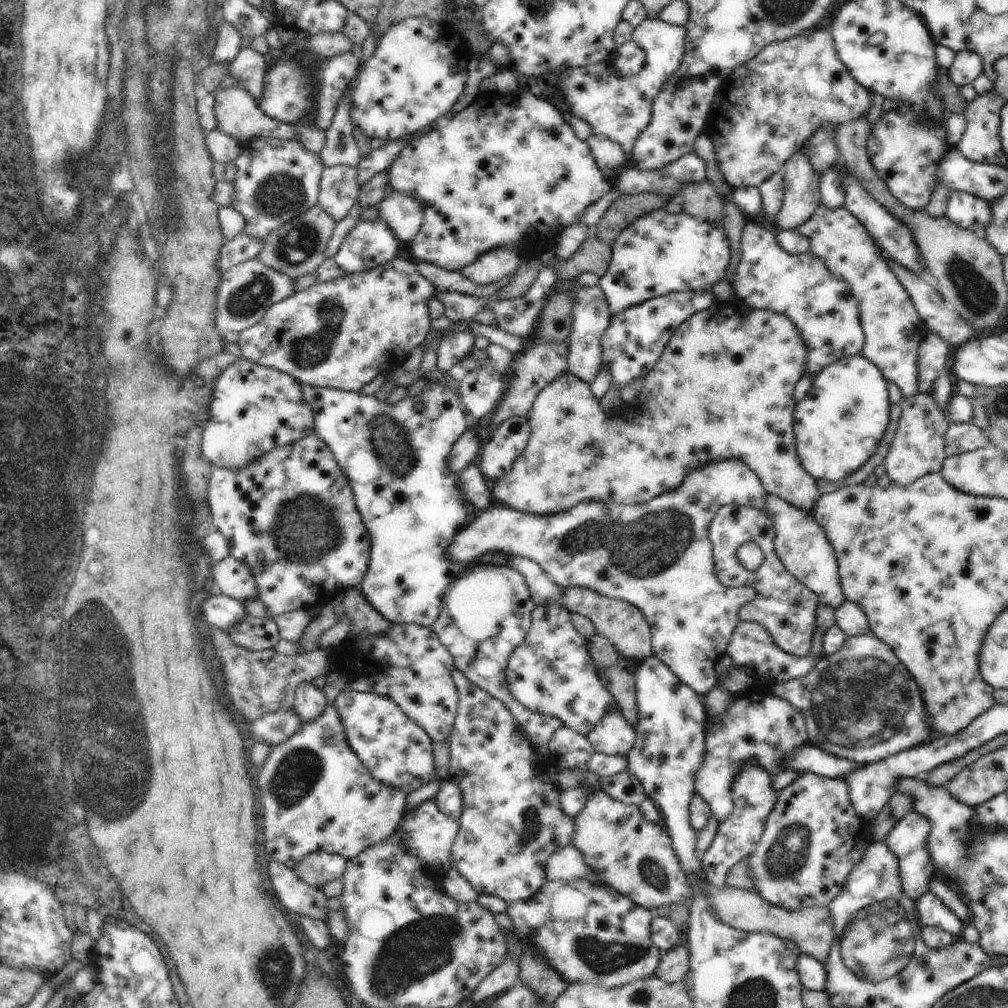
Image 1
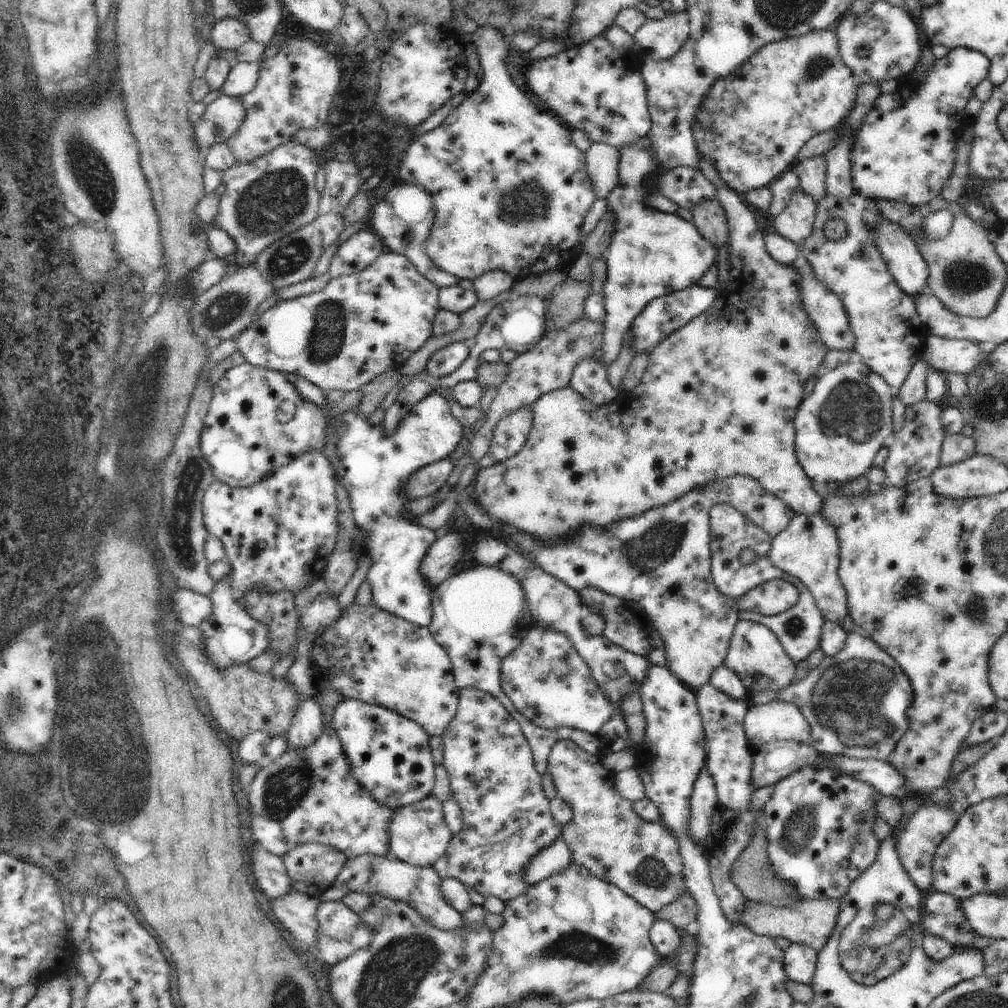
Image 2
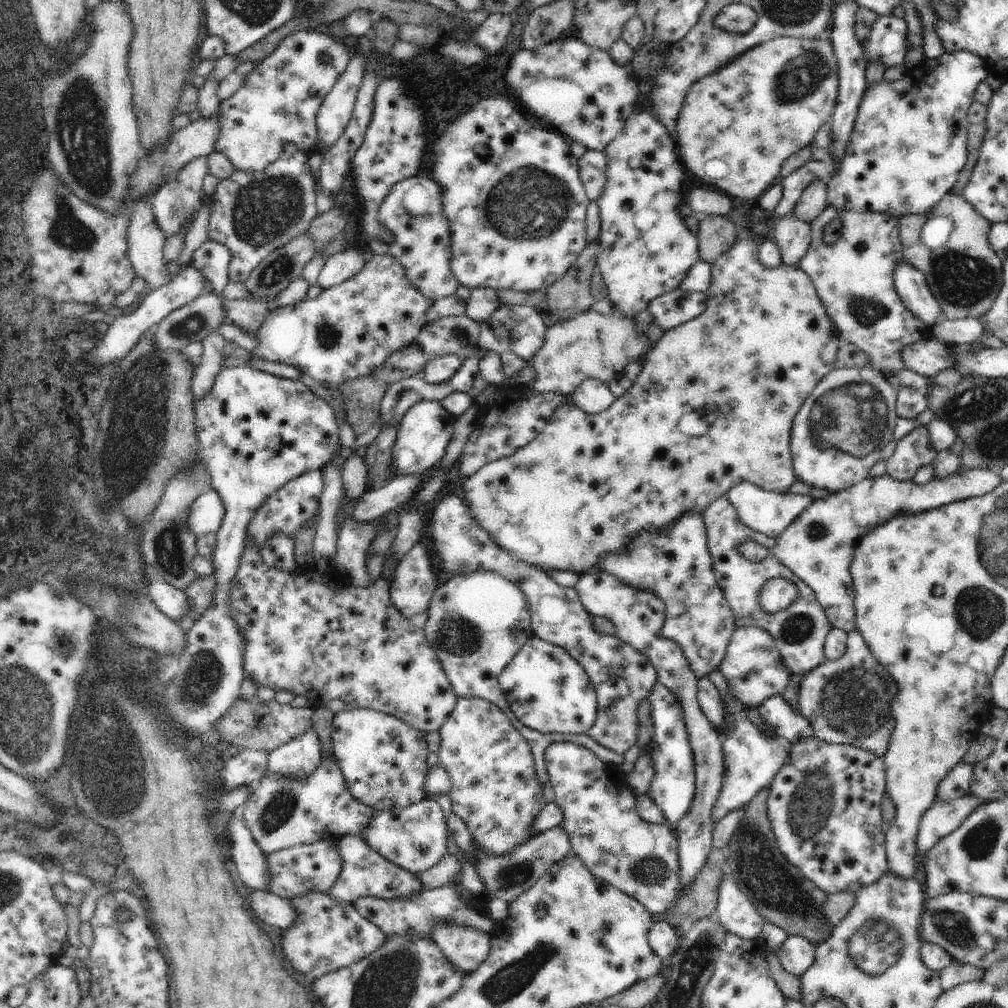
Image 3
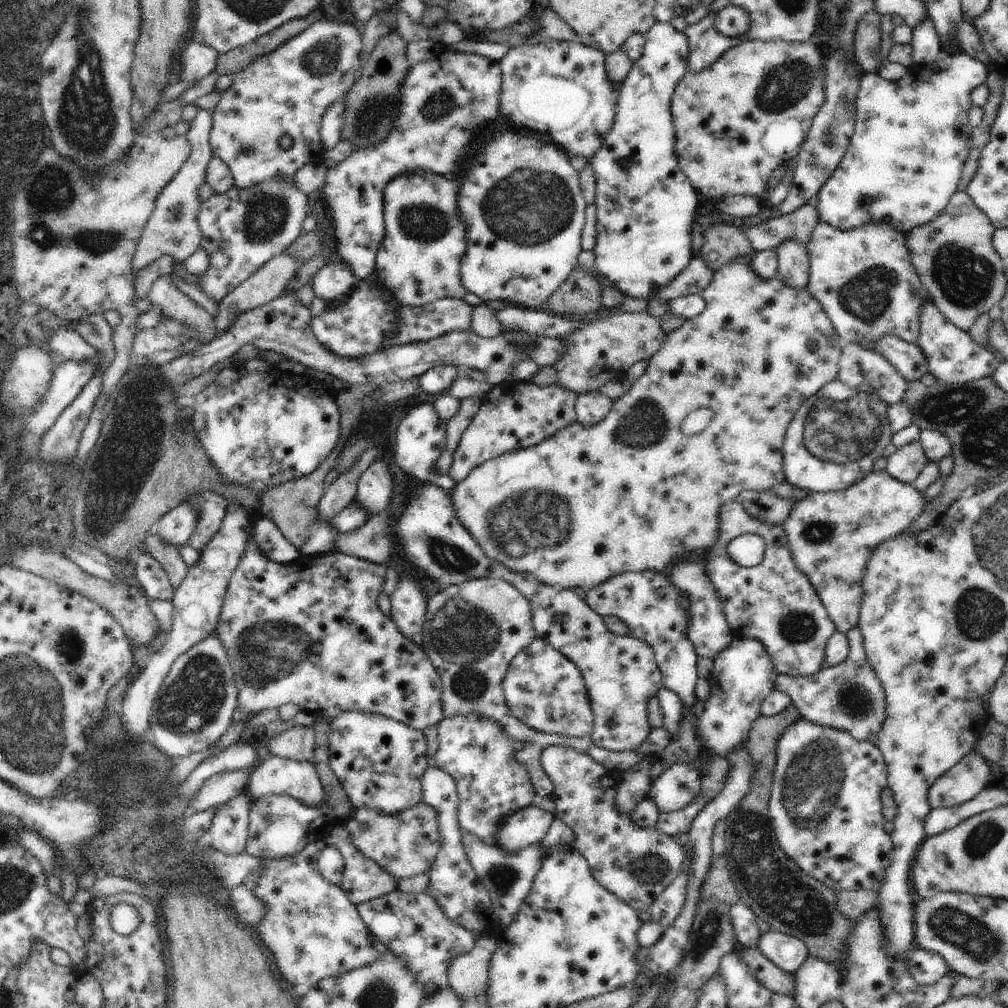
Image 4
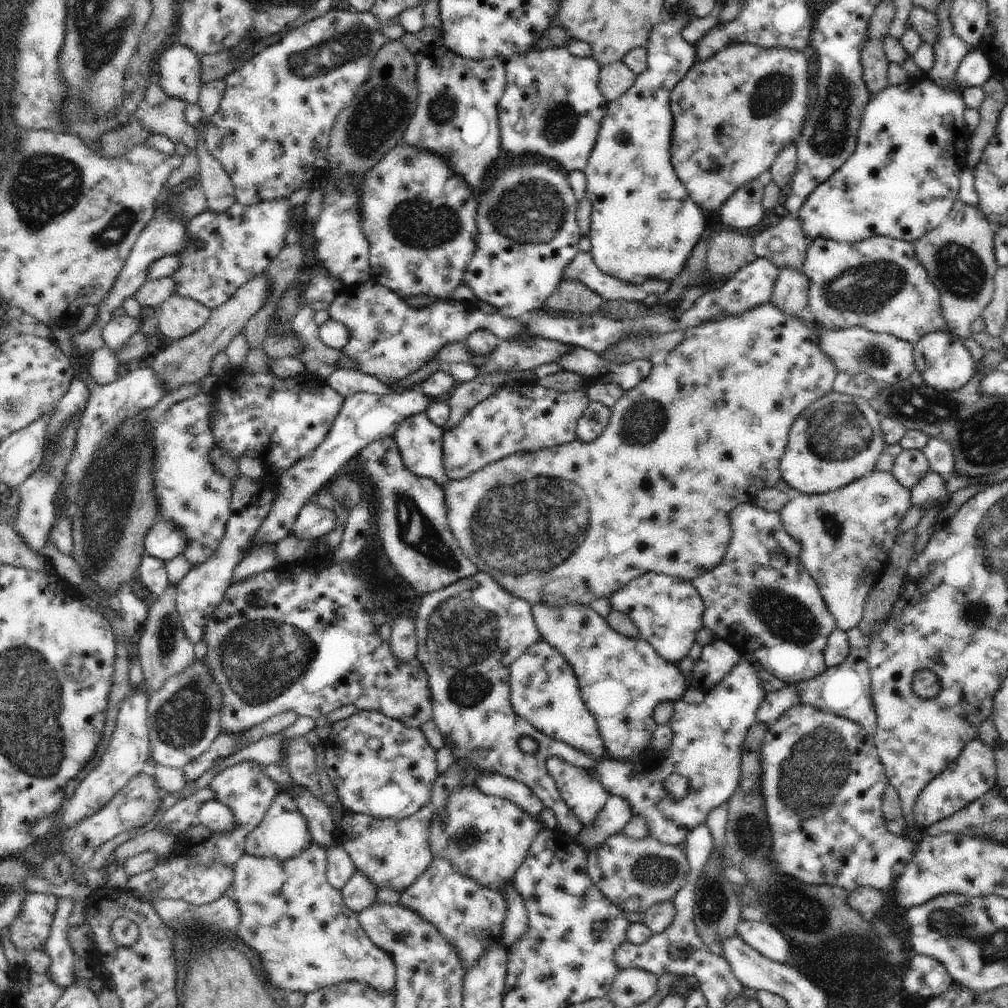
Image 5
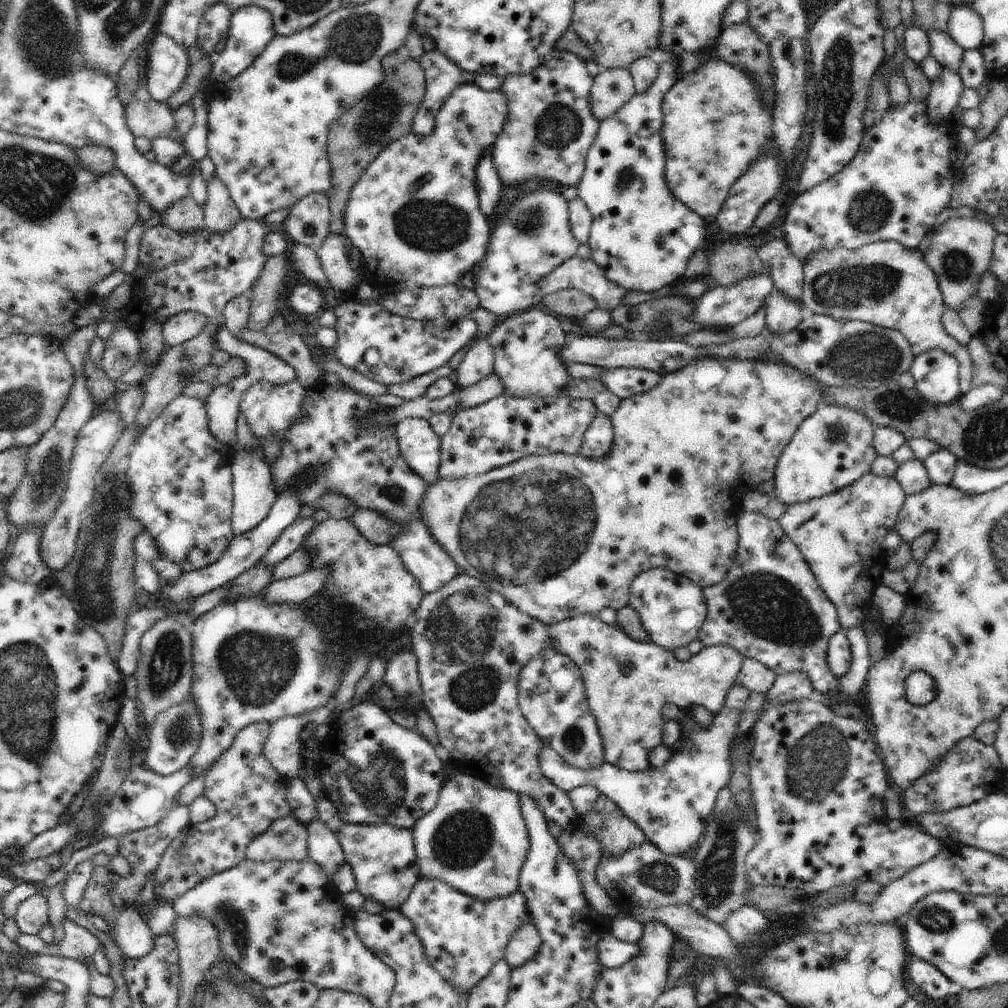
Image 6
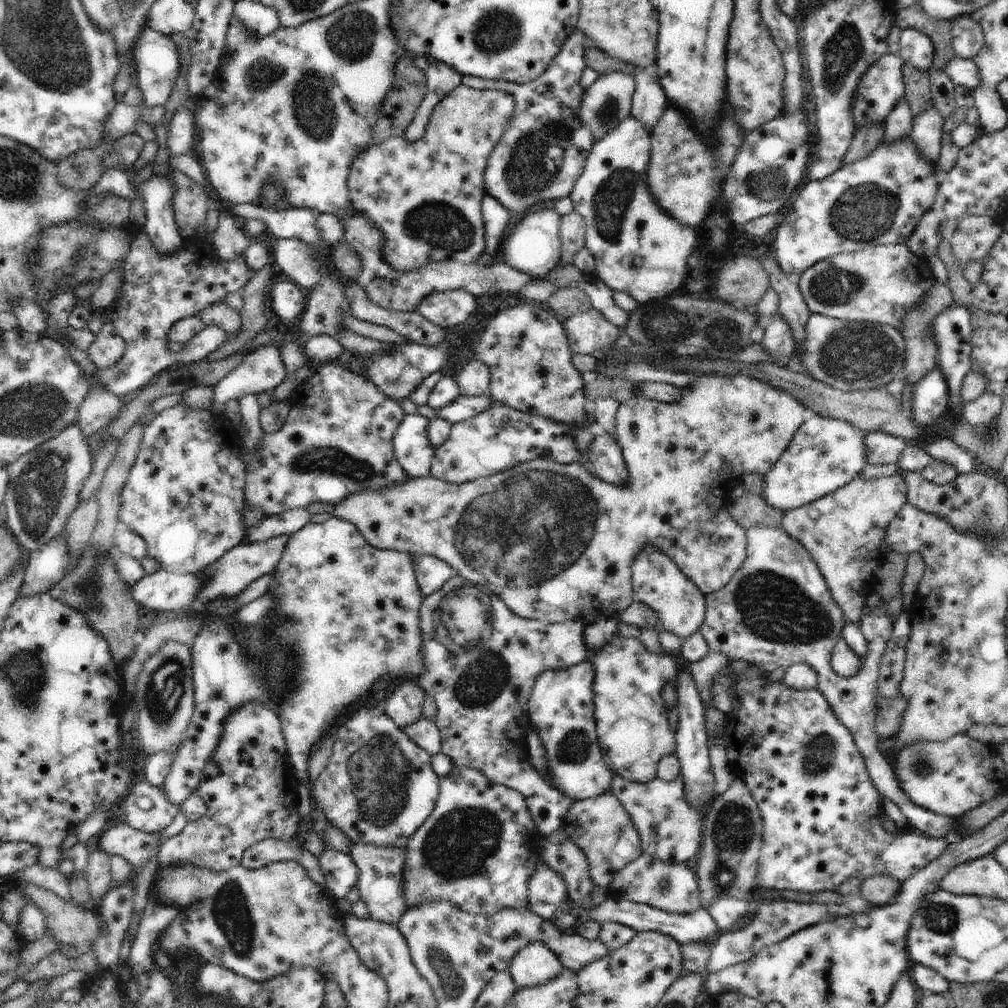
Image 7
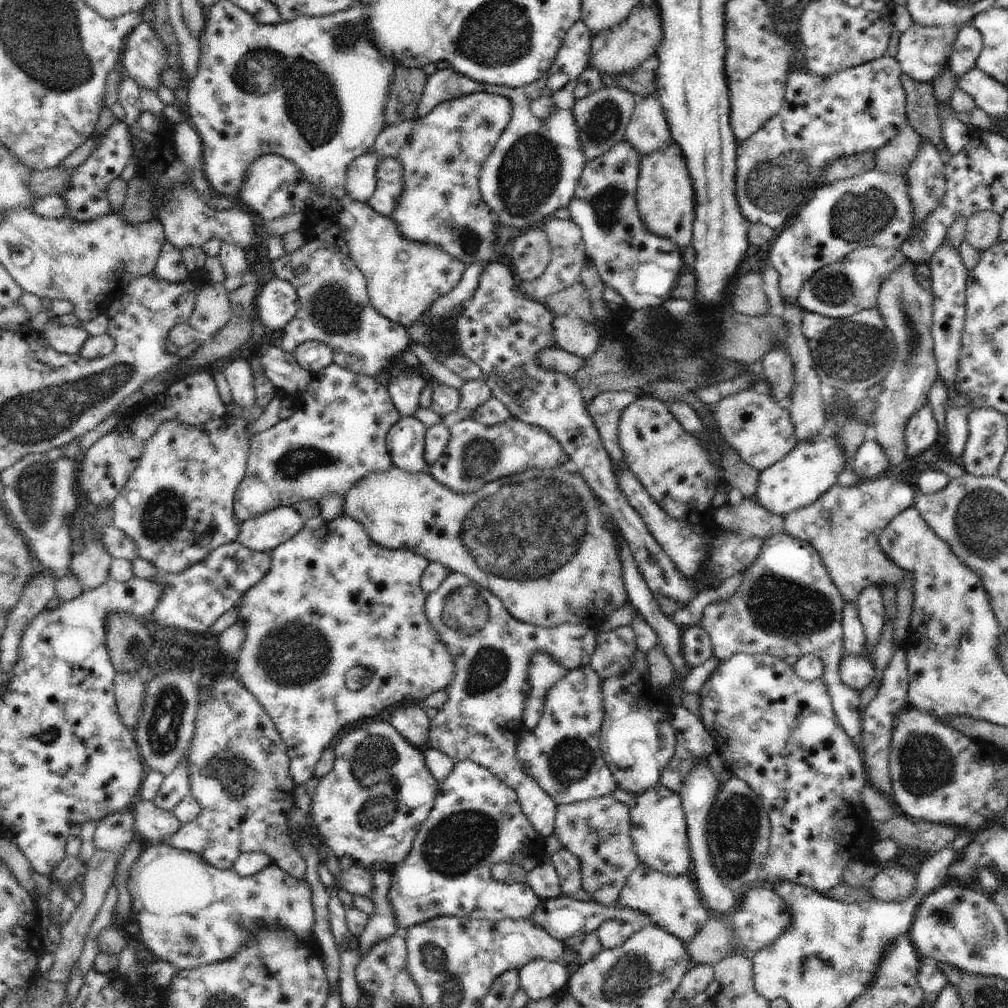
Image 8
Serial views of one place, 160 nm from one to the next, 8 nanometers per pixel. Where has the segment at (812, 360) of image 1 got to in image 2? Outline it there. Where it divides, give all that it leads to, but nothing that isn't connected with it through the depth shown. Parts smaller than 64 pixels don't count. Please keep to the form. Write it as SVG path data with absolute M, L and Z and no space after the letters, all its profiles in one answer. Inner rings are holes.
M804 257L795 260L792 266L800 271L802 277L801 301L805 311L819 330L822 342L829 350L847 351L852 349L855 345L854 333L850 330L849 318L840 299L814 276L810 263Z

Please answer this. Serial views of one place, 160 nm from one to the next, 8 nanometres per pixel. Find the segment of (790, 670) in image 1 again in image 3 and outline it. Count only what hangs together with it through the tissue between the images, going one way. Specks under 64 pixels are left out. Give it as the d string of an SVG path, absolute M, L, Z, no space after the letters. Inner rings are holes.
M735 627L725 657L716 670L726 679L728 692L746 710L757 708L774 695L781 695L792 676L772 635L760 627Z

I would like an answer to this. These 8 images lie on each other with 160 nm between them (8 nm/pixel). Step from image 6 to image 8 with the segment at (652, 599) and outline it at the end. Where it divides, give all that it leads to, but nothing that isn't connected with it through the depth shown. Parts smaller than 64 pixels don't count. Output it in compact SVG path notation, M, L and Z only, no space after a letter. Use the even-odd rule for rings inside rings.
M494 261L484 267L478 279L479 285L471 296L471 303L461 312L455 322L456 334L460 340L462 354L471 358L484 373L484 380L491 388L491 393L500 399L513 414L529 425L543 428L553 436L569 456L570 466L580 473L586 484L593 490L595 496L602 502L614 520L618 532L628 543L640 572L653 593L662 594L680 602L680 608L687 605L698 592L693 591L687 583L685 576L679 571L672 559L662 550L656 539L650 534L648 527L637 510L628 502L626 495L620 490L617 483L617 474L613 470L608 451L601 444L599 432L594 426L586 405L583 401L579 386L573 381L573 376L559 372L548 372L539 367L537 354L544 347L554 347L553 330L551 322L554 318L543 301L535 301L522 295L520 280L516 278L511 267Z

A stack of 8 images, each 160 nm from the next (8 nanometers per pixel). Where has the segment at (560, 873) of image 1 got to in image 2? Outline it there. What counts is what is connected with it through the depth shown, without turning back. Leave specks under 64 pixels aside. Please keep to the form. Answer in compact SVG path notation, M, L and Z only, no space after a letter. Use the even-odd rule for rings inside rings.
M560 836L530 859L521 874L522 880L532 886L550 875L562 872L572 861L572 853Z

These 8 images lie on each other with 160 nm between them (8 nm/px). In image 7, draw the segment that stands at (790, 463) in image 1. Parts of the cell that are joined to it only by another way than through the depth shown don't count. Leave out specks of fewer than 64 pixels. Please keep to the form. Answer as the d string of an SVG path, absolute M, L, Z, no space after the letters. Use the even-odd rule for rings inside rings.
M704 374L696 377L696 382L690 388L682 388L680 402L667 404L635 395L620 404L615 417L613 436L622 450L624 464L628 470L628 480L624 486L614 486L610 482L604 482L598 476L591 474L588 467L581 465L580 462L565 464L548 460L548 458L536 458L536 460L518 464L511 470L490 477L479 477L463 484L445 482L430 476L409 478L406 482L384 486L374 492L365 490L358 495L348 496L344 502L338 504L334 508L333 516L348 520L362 534L366 542L376 549L396 550L407 554L428 554L448 562L452 569L457 571L457 575L478 586L486 586L518 617L536 619L547 624L577 621L588 627L600 620L619 619L620 614L632 604L634 601L631 584L632 564L636 562L636 556L642 552L642 548L646 548L648 544L664 552L705 596L721 590L730 582L736 570L746 560L746 527L734 522L728 512L729 503L732 501L730 494L740 484L742 474L765 476L772 470L790 445L798 428L804 423L805 409L806 406L796 398L792 398L792 394L782 392L780 388L774 388L756 378L743 375L732 378L732 376Z

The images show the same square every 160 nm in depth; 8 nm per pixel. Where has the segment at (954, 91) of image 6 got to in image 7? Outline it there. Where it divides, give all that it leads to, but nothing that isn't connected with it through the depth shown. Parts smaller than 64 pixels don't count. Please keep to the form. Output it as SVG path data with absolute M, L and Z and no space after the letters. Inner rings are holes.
M930 106L928 110L924 110L922 114L914 117L912 128L912 140L916 146L916 150L920 152L920 156L928 162L932 162L937 166L940 158L941 139L943 124L945 119L940 114L940 108Z

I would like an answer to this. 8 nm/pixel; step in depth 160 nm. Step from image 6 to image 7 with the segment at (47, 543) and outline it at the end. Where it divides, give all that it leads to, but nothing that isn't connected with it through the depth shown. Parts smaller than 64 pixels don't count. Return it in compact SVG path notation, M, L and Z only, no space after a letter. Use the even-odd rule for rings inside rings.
M63 534L42 548L27 554L25 575L20 597L49 593L65 577L69 550Z

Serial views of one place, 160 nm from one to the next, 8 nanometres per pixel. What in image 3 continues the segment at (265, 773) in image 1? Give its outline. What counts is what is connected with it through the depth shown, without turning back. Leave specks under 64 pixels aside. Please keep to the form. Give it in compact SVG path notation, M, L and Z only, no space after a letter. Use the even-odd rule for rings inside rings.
M323 754L316 772L301 781L279 775L264 776L244 804L243 817L259 849L267 854L316 841L337 843L346 835L360 835L373 808L353 797L334 756Z

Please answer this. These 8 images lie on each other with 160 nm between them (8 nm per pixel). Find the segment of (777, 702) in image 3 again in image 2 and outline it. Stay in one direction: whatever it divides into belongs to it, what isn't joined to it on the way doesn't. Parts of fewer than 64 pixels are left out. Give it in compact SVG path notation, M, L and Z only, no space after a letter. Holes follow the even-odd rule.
M770 700L762 705L752 705L745 714L743 727L752 745L771 740L808 743L811 726L794 703Z

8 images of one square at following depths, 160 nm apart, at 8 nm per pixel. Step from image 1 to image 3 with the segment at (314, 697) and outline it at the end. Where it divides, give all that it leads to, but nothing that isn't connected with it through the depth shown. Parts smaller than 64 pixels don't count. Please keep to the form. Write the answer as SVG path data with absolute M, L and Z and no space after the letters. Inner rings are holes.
M312 728L268 753L265 776L279 775L301 781L312 776L322 762L321 742Z

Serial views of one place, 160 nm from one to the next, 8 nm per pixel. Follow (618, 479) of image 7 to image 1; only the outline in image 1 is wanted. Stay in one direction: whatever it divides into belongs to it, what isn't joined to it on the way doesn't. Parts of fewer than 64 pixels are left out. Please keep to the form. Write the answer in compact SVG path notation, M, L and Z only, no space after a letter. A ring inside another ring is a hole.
M599 285L593 287L579 286L579 291L575 294L573 323L568 338L567 370L588 385L594 382L596 375L602 367L601 338L604 331L608 328L611 317L612 314L607 303L606 295L602 292Z

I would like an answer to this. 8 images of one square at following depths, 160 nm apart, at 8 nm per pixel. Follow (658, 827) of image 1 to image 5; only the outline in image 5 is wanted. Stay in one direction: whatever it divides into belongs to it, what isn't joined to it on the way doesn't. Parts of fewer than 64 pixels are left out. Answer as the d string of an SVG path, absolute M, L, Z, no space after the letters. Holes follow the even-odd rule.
M548 757L546 768L572 814L584 827L590 828L610 798L600 781L594 780L585 768L568 764L558 757ZM621 832L611 836L596 850L587 855L586 872L598 890L611 902L624 912L646 912L652 905L660 902L672 901L686 886L689 873L687 854L682 846L672 846L658 842L658 839L648 835L642 840L630 838Z

